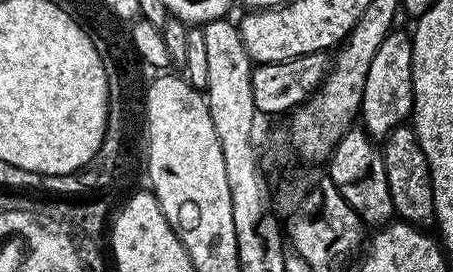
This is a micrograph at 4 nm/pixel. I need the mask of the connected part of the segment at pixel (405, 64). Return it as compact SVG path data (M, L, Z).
M393 29L378 45L374 61L366 72L366 85L362 89L362 101L358 112L362 126L373 140L383 141L395 127L401 126L412 113L412 62L414 49L412 36L406 30Z

